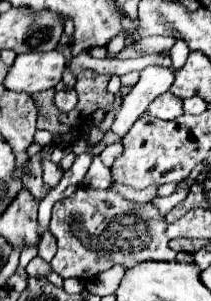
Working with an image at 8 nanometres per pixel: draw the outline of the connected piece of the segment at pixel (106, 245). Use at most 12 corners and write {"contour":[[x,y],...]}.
{"contour":[[81,185],[53,205],[51,261],[87,281],[173,261],[153,203]]}

